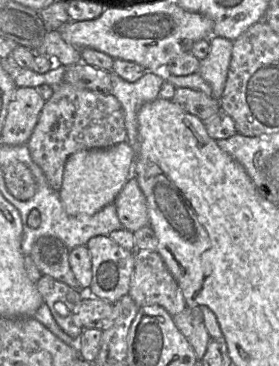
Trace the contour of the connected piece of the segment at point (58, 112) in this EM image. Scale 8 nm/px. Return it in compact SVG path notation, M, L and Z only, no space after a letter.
M66 82L53 87L54 93L45 102L27 146L49 186L58 192L70 155L81 150L107 149L124 142L127 140L127 130L123 108L112 94L80 89Z

